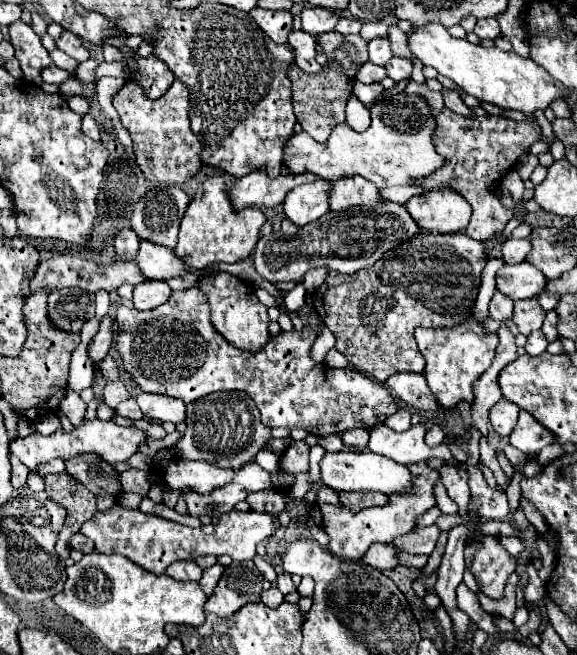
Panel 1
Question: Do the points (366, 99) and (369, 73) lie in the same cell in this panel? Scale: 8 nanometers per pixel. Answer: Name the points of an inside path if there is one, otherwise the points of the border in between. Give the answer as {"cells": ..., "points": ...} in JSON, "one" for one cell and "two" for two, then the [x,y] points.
{"cells":"two","points":[[354,80],[359,80],[361,83],[369,85],[381,83]]}

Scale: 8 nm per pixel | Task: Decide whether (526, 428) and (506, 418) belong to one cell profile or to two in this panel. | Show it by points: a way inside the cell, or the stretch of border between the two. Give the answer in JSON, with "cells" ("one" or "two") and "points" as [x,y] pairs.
{"cells":"two","points":[[508,437],[512,433],[512,430],[514,430],[514,428],[516,427],[521,409]]}

